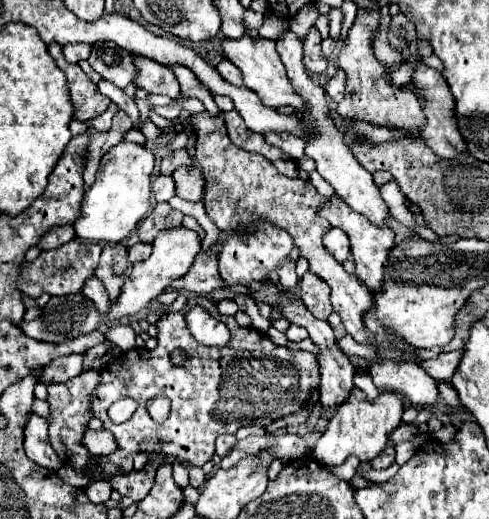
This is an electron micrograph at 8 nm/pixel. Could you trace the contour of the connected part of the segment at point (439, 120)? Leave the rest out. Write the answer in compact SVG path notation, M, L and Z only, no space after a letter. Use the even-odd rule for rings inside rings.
M411 58L409 62L415 62L417 64L417 70L415 70L415 76L413 76L413 84L421 90L425 102L423 102L423 112L427 114L427 126L423 128L423 138L425 142L431 146L431 150L439 156L439 158L455 158L457 154L461 154L467 146L463 142L463 136L457 128L457 114L455 114L455 98L451 94L451 90L447 88L447 82L445 78L441 76L441 72L433 70L433 68L427 68L421 64L421 60L417 58Z

